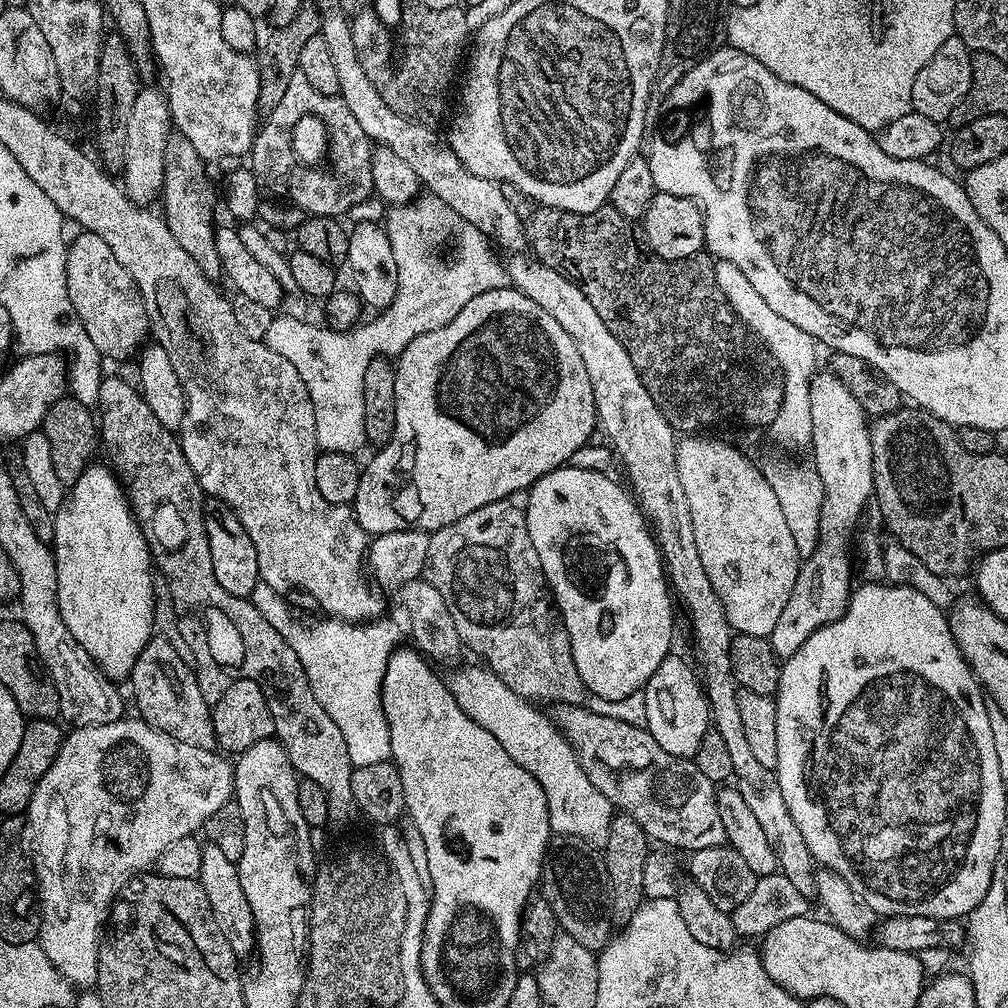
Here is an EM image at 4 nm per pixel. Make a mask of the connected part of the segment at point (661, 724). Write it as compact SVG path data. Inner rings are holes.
M669 654L650 674L647 684L642 691L645 700L645 712L648 715L647 730L658 742L666 754L695 757L702 738L710 730L710 713L708 698L704 695L704 685L698 675L697 669L688 664L677 654Z

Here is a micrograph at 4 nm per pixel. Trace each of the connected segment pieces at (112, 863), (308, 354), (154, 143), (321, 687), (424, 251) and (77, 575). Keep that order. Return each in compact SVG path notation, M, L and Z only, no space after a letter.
M121 718L114 722L106 722L102 726L73 727L67 733L50 766L50 770L42 776L42 782L34 786L34 798L30 798L27 819L40 820L40 829L36 832L36 856L34 852L34 867L36 869L36 883L38 885L38 907L40 910L40 934L38 943L40 949L54 962L54 966L67 978L69 984L80 990L88 990L96 983L98 974L99 948L102 945L102 929L109 919L111 899L117 882L122 882L145 870L159 861L162 850L170 846L170 842L178 842L178 838L199 833L204 823L214 814L214 810L222 810L222 806L233 799L232 773L233 765L223 760L223 755L214 756L215 753L205 752L203 748L195 748L181 740L175 740L170 734L162 734L158 729L151 728L145 720L139 718Z
M273 315L270 322L270 330L266 330L263 341L274 350L274 354L282 354L286 362L294 365L298 370L302 382L306 382L306 390L312 399L314 414L314 426L316 427L317 445L325 452L346 452L360 454L366 448L368 439L364 429L364 407L362 406L362 380L352 380L352 358L348 360L348 330L337 330L331 326L319 328L316 324L307 324L296 316Z
M141 87L138 98L134 98L134 106L130 110L126 126L126 154L122 169L122 187L125 195L134 204L148 206L151 200L157 199L164 187L164 150L174 125L168 109L168 97L156 88Z
M259 583L254 586L250 597L252 606L290 642L290 650L298 654L298 662L302 662L302 670L306 670L306 678L310 682L310 690L314 690L314 698L322 702L322 710L334 718L334 726L342 730L342 738L346 738L346 750L353 754L359 752L376 752L372 754L390 753L390 730L384 717L382 706L382 684L384 682L384 671L388 665L388 659L398 647L396 636L388 624L383 624L383 619L376 619L373 622L349 622L335 618L321 619L319 624L311 626L295 623L288 615L288 605L285 597L275 592L270 586Z
M413 202L389 207L388 217L382 220L382 227L390 238L390 251L394 253L394 262L398 266L398 290L394 298L398 298L398 294L398 302L402 302L402 298L416 298L412 300L412 312L406 312L412 316L406 316L404 320L404 340L410 342L458 318L462 306L466 306L470 298L478 298L478 294L506 288L510 284L507 267L502 260L500 264L499 258L488 249L489 241L475 230L468 230L456 248L456 257L444 265L440 261L440 216L445 216L448 209L419 204Z
M99 462L89 464L87 470L82 474L82 478L78 478L78 482L71 485L63 506L54 514L54 538L51 547L54 549L56 569L58 570L56 601L58 602L58 610L62 614L62 622L66 622L66 630L70 630L70 634L74 634L74 638L78 638L78 646L82 646L82 650L86 650L86 654L90 654L90 658L96 663L96 667L108 677L109 681L121 682L120 680L127 681L131 677L134 662L138 662L138 654L142 654L142 650L154 635L156 576L152 563L152 551L148 549L148 543L140 529L140 523L137 522L136 515L132 513L132 506L128 502L128 493L120 477L107 463L104 464L99 464Z

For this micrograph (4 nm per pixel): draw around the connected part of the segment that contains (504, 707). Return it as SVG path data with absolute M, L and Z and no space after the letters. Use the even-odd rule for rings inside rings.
M476 664L458 669L452 680L447 681L448 691L460 709L478 722L482 730L490 730L490 734L502 742L502 750L506 750L506 754L510 754L510 758L514 758L514 762L518 762L518 766L542 786L553 833L582 838L595 846L604 845L614 815L612 803L598 786L594 786L594 782L590 782L590 778L586 778L586 770L582 770L576 751L564 733L556 729L545 713L543 716L536 709L539 707L533 701L514 694L498 674Z

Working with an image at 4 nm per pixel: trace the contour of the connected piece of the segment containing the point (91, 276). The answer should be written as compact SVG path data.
M83 230L77 233L73 240L71 237L66 254L66 286L72 308L82 322L86 334L90 334L90 342L98 346L101 357L108 359L109 356L112 360L128 360L133 355L133 359L145 347L150 336L148 315L144 309L138 286L130 278L128 269L122 266L122 262L118 262L118 258L114 258L114 250L110 250L110 246L106 246L106 242L98 238L98 234Z

